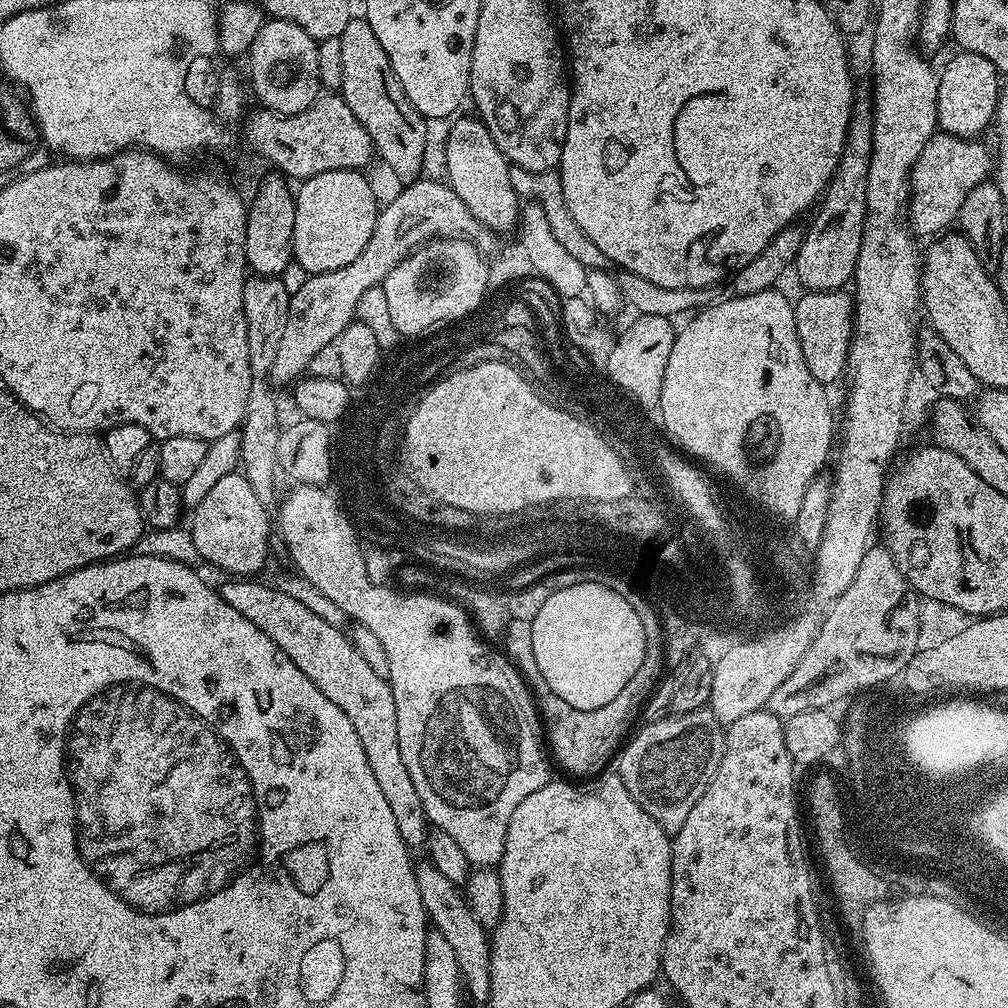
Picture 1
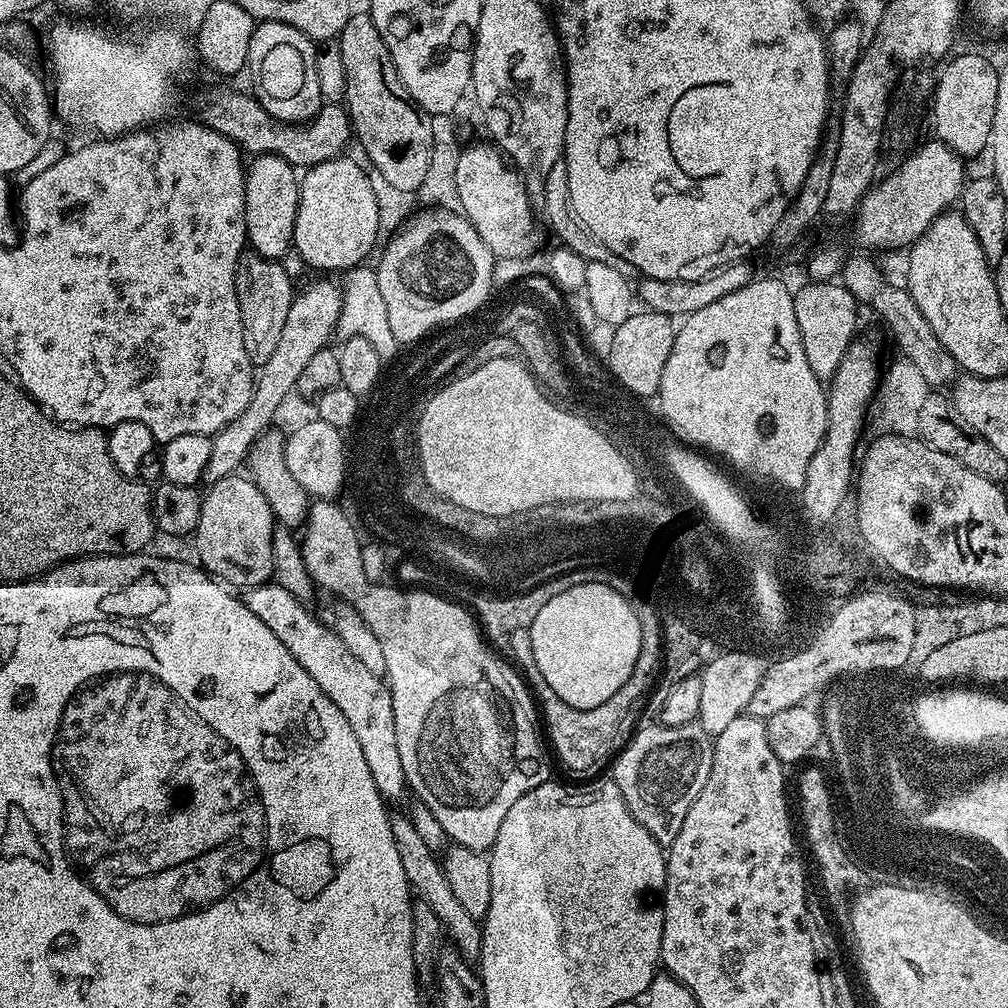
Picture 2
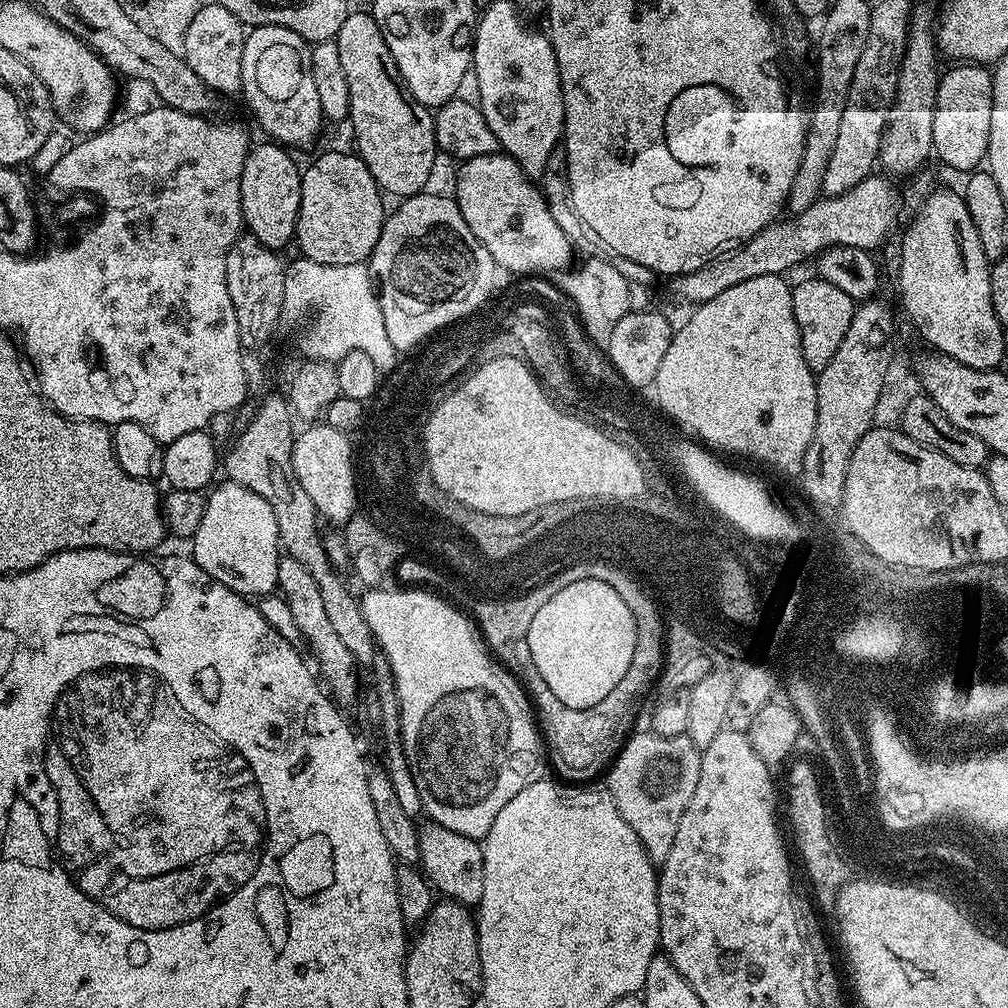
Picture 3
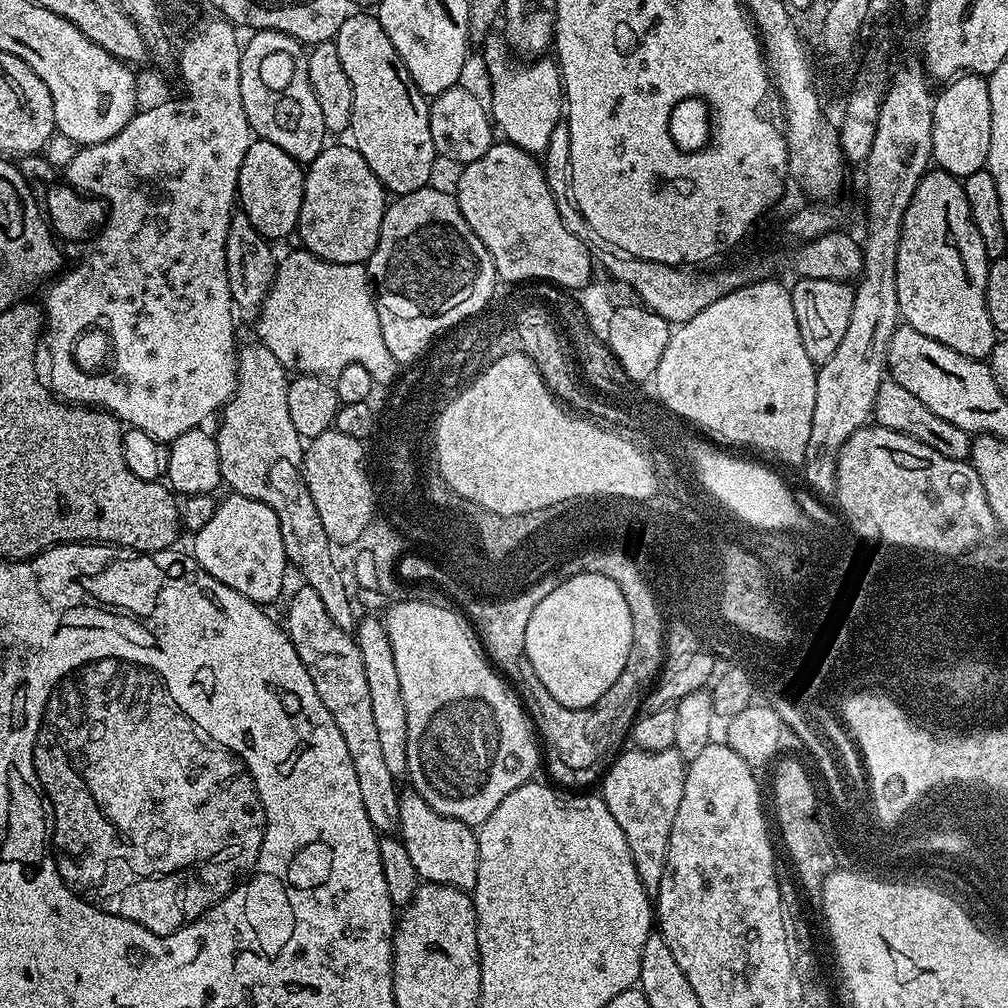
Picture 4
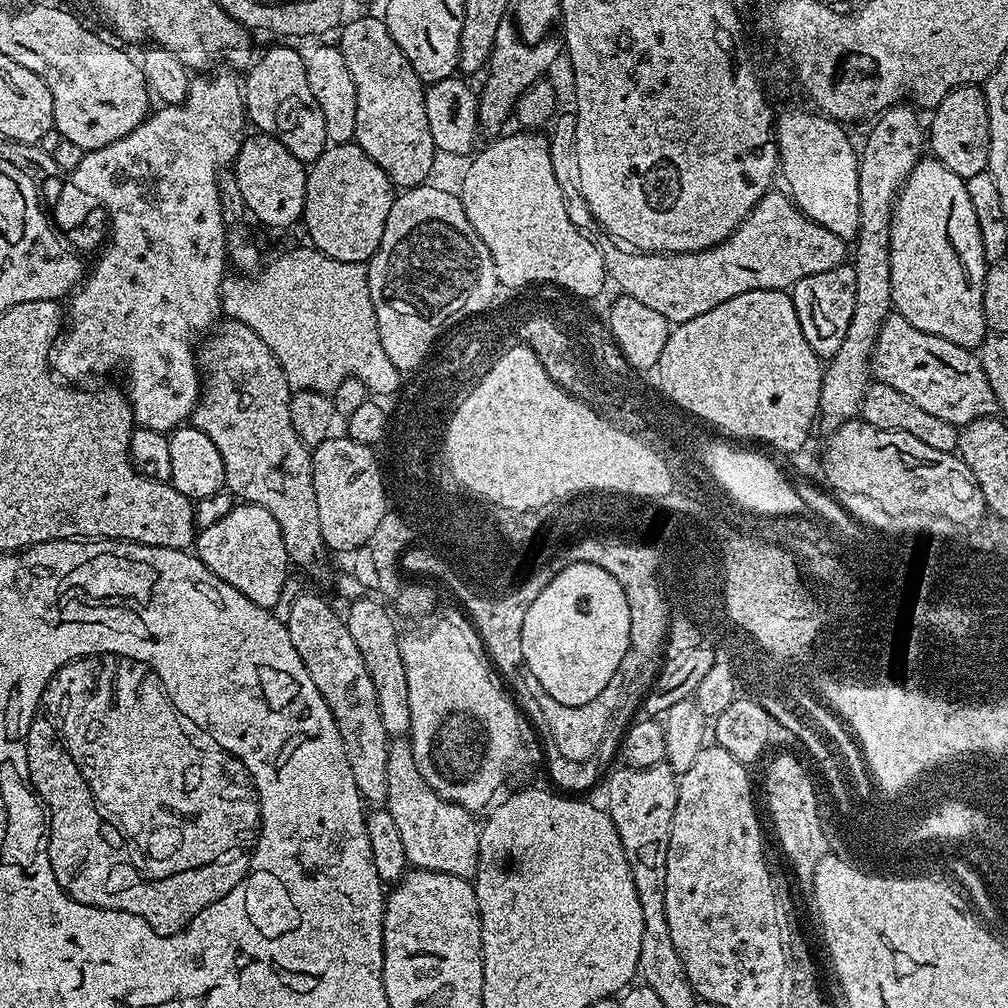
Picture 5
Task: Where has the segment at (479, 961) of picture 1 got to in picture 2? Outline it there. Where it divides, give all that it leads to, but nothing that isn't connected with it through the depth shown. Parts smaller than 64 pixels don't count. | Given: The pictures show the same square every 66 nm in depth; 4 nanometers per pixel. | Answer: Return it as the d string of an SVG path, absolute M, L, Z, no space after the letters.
M393 811L388 817L390 830L394 834L394 846L398 846L398 858L402 858L402 870L406 870L408 887L412 889L415 899L426 902L434 914L438 914L441 929L453 940L455 951L459 952L469 962L479 961L480 947L482 946L481 921L470 918L470 914L454 898L450 891L450 884L446 882L444 867L438 859L437 853L422 842L422 837L414 831L414 822L403 811Z

